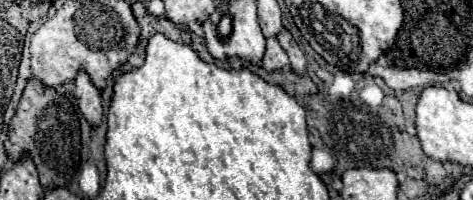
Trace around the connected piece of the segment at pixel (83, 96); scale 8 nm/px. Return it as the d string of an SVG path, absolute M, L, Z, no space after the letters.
M79 73L75 79L75 99L77 105L81 109L81 113L85 115L87 123L91 127L97 127L101 123L103 117L103 107L101 107L101 95L95 89L95 85L89 81L87 73Z

